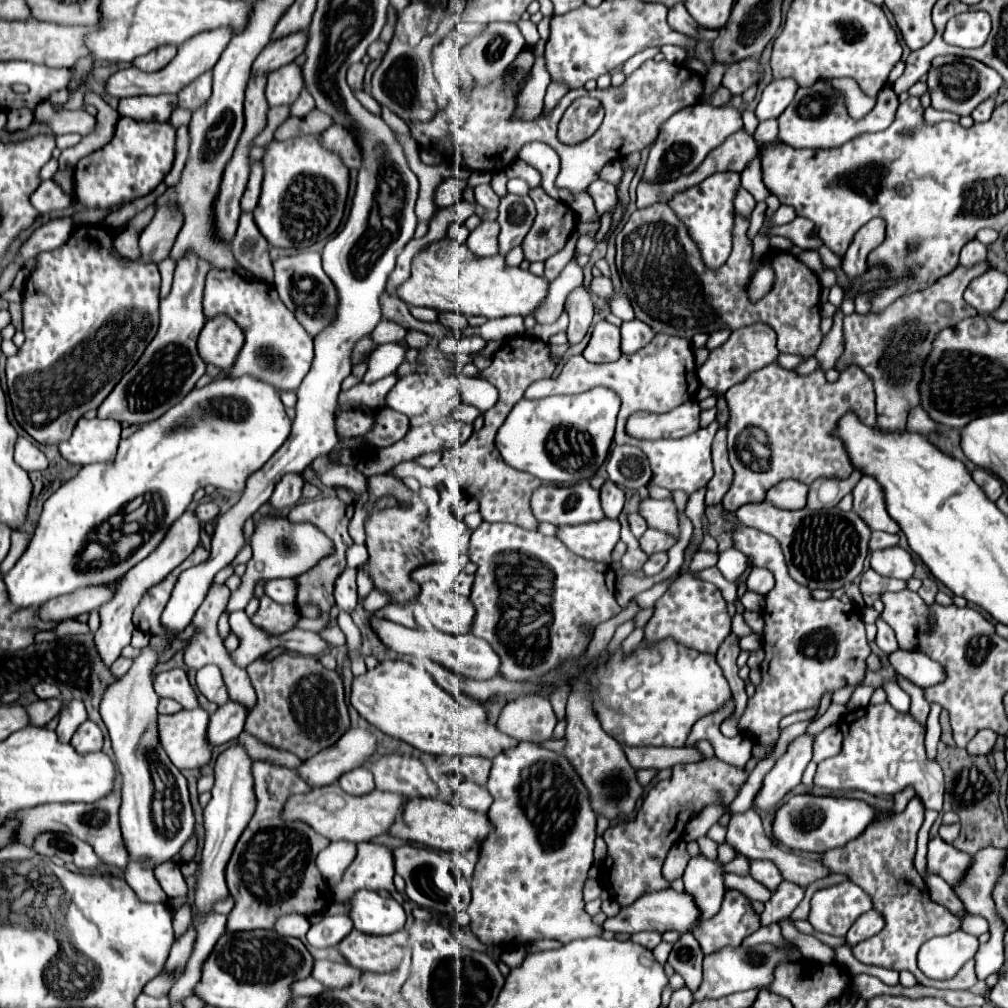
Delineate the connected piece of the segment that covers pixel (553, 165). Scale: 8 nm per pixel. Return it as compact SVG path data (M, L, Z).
M528 143L526 147L522 147L520 151L520 159L530 163L532 167L536 167L540 173L542 173L542 187L544 191L562 201L562 203L572 203L572 193L566 191L566 189L558 189L554 185L554 179L558 175L558 169L560 169L560 163L558 163L558 155L556 151L550 147L550 145L544 145L544 143Z

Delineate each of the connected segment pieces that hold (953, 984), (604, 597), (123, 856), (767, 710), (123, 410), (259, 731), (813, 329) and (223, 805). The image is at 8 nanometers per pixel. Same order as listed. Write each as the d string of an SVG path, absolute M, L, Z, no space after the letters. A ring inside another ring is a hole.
M912 799L904 813L900 815L886 815L878 813L876 819L864 829L862 835L846 843L844 847L830 849L824 853L824 863L830 867L832 873L846 873L850 875L850 881L860 885L874 903L874 909L880 911L886 919L884 929L858 943L852 953L858 961L866 965L878 965L894 971L908 969L914 973L918 983L930 985L936 989L970 989L978 981L975 973L975 960L969 960L962 971L954 979L946 981L934 981L922 975L922 971L916 965L916 955L922 943L926 943L930 937L946 935L956 929L960 929L958 917L950 915L946 907L934 903L928 895L928 889L924 885L924 879L914 869L914 853L916 853L916 835L924 821L924 805L922 799Z
M484 521L470 537L470 561L478 565L472 587L472 603L476 607L474 635L492 645L502 663L498 675L508 681L536 679L556 667L562 659L580 655L588 643L588 635L582 627L596 627L620 613L612 567L582 559L572 551L566 551L558 539L546 537L538 531L528 531L512 523Z
M112 791L106 797L98 799L96 803L48 803L32 809L22 809L18 813L12 813L10 817L18 817L22 821L16 841L26 843L28 847L34 843L34 837L40 835L42 831L62 831L86 841L102 861L124 869L130 863L130 855L122 841L118 809L120 809L120 791Z
M724 511L722 515L724 519L734 523L734 549L750 557L750 567L764 567L776 577L776 585L768 593L766 605L762 609L762 643L766 653L760 665L762 681L756 687L756 693L748 699L748 705L738 719L740 735L752 739L754 743L774 747L780 735L778 723L782 717L800 709L816 707L826 691L836 691L848 683L860 685L866 671L866 657L870 655L870 647L858 609L844 605L834 597L826 601L812 599L810 589L802 587L788 575L780 543L772 535L742 525L732 511Z
M188 253L178 261L172 291L166 299L160 301L160 329L156 337L146 347L138 363L98 407L98 419L116 419L128 425L144 425L164 415L170 407L180 403L196 387L196 381L206 373L206 363L198 355L196 339L206 323L202 311L202 297L204 279L208 271L210 263L202 257L198 259L198 255L194 253Z
M278 655L272 661L258 657L254 663L246 667L246 673L252 681L252 687L258 695L258 703L254 711L246 719L246 731L254 737L262 739L264 743L290 751L300 759L310 759L312 755L320 753L322 749L334 745L350 727L348 707L344 703L344 687L342 679L336 671L322 667L322 663L310 655Z
M668 205L636 209L624 227L616 235L616 267L622 279L622 289L632 301L636 317L648 323L656 333L678 335L684 339L692 339L696 333L712 333L718 329L740 329L752 323L766 323L778 335L778 351L792 353L800 357L812 357L822 341L820 331L820 303L818 303L818 277L800 261L796 255L788 251L768 251L758 261L752 259L752 241L748 239L748 219L734 215L732 227L732 253L724 265L718 269L710 269L702 263L702 255L688 235L686 225L676 217L676 213ZM762 265L770 265L774 269L774 285L772 289L758 301L748 299L748 285Z
M242 745L228 747L226 751L220 753L220 757L216 761L216 767L214 767L216 783L212 787L212 799L204 809L206 835L204 835L204 851L202 851L202 873L198 877L196 901L194 901L194 907L200 913L208 913L212 903L216 903L228 895L228 887L224 881L224 869L226 869L226 863L232 855L232 849L234 849L238 837L246 829L246 823L252 819L254 807L256 807L250 767L252 767L252 759L248 757L248 753L244 751Z

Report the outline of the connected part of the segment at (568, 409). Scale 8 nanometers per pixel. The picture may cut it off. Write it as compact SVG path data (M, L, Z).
M606 387L590 389L586 393L570 395L570 397L546 397L546 399L538 399L538 401L522 399L522 403L518 403L510 411L506 421L498 429L496 449L500 451L502 459L510 467L532 473L546 483L570 485L570 483L578 483L584 479L592 479L608 455L610 443L614 437L614 423L616 423L618 407L620 407L618 395L614 395L614 391L610 391Z

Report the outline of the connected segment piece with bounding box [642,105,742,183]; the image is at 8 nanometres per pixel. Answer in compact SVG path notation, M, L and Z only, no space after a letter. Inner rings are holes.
M694 105L674 113L660 125L658 137L650 147L646 169L642 181L648 183L666 183L680 175L688 175L696 171L696 167L704 161L704 157L718 147L726 135L742 129L742 117L732 107L710 107L710 105Z

